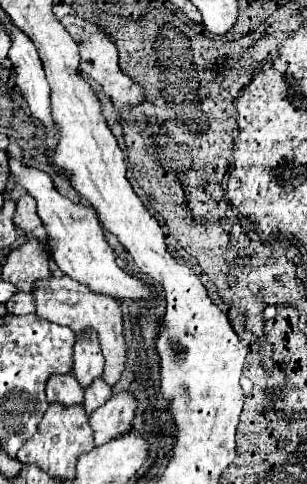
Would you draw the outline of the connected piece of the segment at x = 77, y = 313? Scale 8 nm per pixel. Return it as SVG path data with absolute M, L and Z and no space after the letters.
M55 272L51 278L43 282L37 282L33 290L33 298L37 302L39 318L45 318L61 326L69 326L75 334L83 334L85 330L95 330L99 346L105 356L103 380L109 386L115 386L127 364L127 340L123 334L121 306L113 298L91 294L91 290L87 290L85 286L79 286L79 282L71 282L71 278L65 278L65 274L59 274L59 272Z

